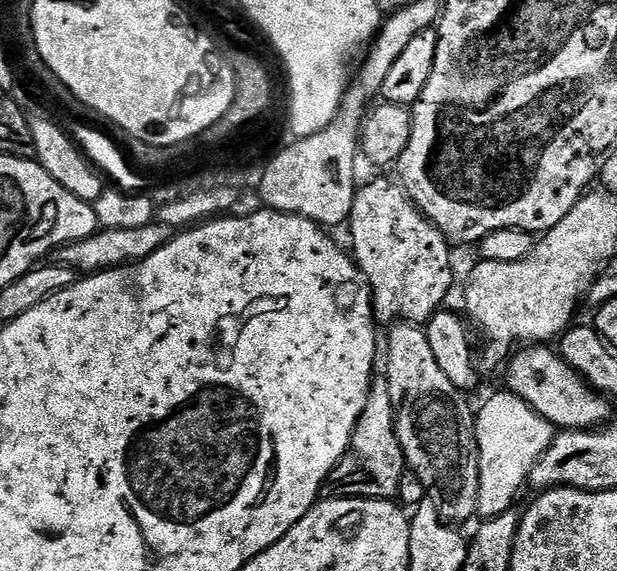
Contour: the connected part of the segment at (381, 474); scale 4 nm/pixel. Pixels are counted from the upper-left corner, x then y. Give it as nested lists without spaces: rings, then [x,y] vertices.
[[[373,391],[352,432],[348,452],[332,471],[330,484],[340,491],[337,493],[341,497],[378,500],[391,497],[399,489],[400,478],[405,471],[404,456],[400,453],[400,443],[396,440],[392,403],[387,391]]]

